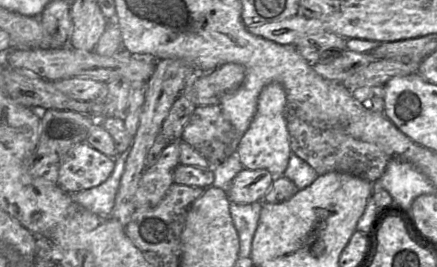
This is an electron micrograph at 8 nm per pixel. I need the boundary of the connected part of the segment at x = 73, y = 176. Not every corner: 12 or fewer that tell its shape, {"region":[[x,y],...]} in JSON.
{"region":[[82,142],[59,168],[72,194],[106,181],[114,159]]}

